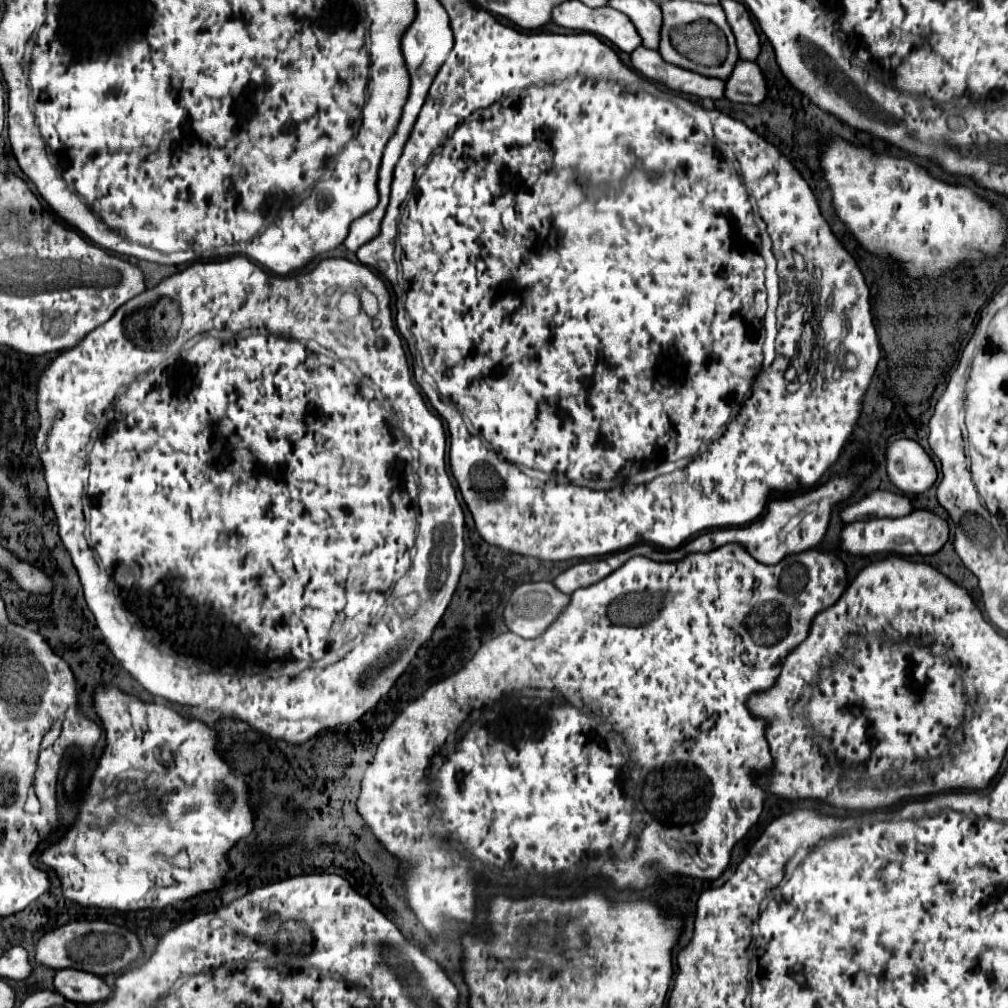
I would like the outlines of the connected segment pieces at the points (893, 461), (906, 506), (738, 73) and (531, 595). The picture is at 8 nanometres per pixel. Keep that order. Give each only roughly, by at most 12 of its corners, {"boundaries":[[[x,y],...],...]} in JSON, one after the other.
{"boundaries":[[[914,440],[886,450],[888,478],[906,494],[938,478],[930,454]],[[874,490],[842,510],[846,524],[908,516],[910,498]],[[738,60],[726,98],[760,104],[768,94],[756,62]],[[552,582],[518,586],[506,626],[540,636],[568,606]]]}

